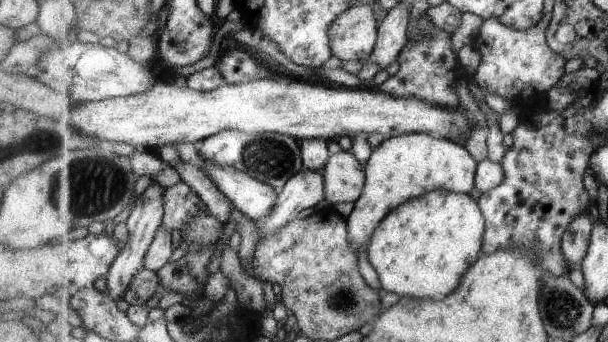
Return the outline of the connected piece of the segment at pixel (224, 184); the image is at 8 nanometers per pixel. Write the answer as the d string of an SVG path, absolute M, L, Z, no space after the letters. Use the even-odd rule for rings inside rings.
M196 145L200 170L210 176L210 180L218 186L218 190L224 194L238 208L242 214L246 214L250 220L260 220L268 216L274 209L276 192L272 186L248 176L238 168L218 164L200 153L200 146Z

